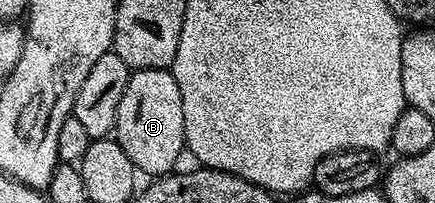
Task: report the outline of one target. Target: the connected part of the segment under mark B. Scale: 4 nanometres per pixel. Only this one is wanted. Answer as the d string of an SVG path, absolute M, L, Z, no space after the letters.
M170 69L166 70L136 70L131 75L131 79L125 84L125 92L121 96L121 104L117 104L117 120L113 131L115 141L125 148L125 156L133 160L136 171L140 175L151 174L150 176L166 176L176 169L179 157L185 154L185 112L181 112L181 88L177 88L177 80L171 75Z

